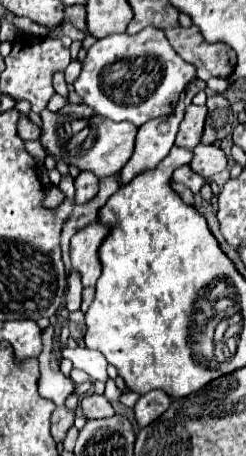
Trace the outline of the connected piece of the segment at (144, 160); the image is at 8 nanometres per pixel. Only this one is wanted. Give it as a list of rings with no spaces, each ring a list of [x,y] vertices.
[[[193,78],[193,82],[189,82],[189,88],[181,94],[177,106],[169,116],[155,118],[151,122],[145,122],[145,126],[139,128],[133,156],[121,170],[121,184],[137,176],[137,172],[143,172],[151,166],[155,168],[159,160],[163,160],[163,156],[173,148],[185,108],[191,104],[191,98],[201,90],[205,90],[205,82],[201,78]]]

